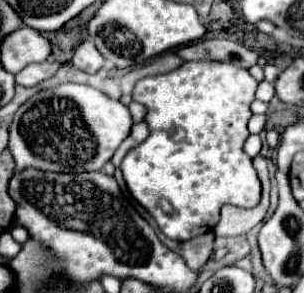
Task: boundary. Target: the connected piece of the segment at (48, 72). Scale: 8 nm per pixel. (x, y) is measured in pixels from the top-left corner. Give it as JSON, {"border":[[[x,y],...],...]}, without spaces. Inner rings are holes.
{"border":[[[40,63],[40,65],[28,65],[26,69],[22,69],[18,75],[16,75],[16,83],[18,85],[24,85],[24,87],[34,87],[50,77],[54,77],[60,69],[60,63]]]}

